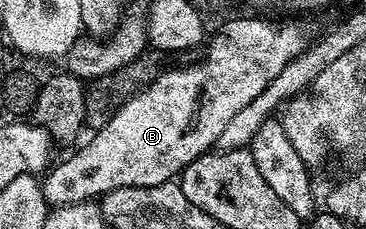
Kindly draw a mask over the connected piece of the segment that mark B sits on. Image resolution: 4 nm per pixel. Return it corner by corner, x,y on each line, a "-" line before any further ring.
235,17
225,22
209,45
210,41
204,61
187,65
184,69
168,69
146,89
129,98
109,123
98,126
92,132
95,134
87,142
84,140
72,157
65,158
59,166
56,164
41,181
48,206
76,205
88,199
102,198
104,193
121,187
153,187
178,178
193,159
216,148
218,136
237,111
257,99
257,95
281,74
287,63
309,49
305,26
295,21
288,25
273,25
259,17

